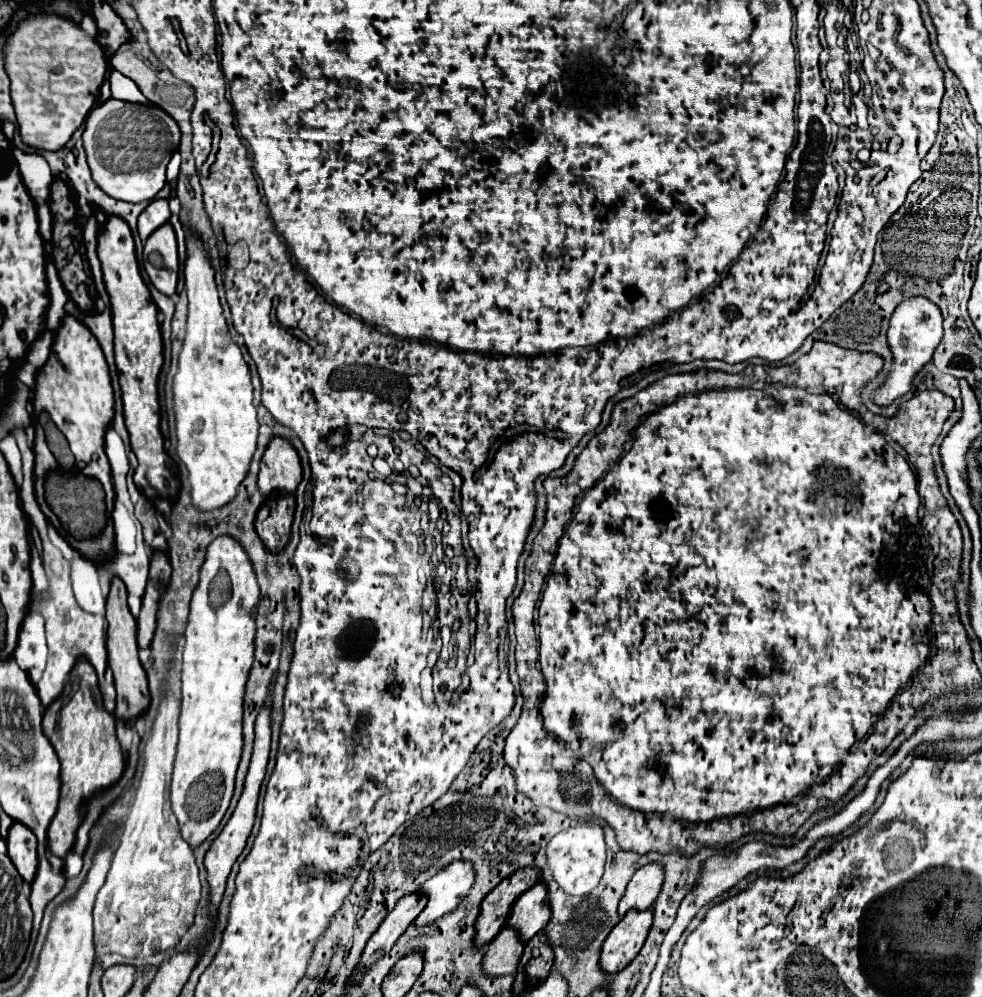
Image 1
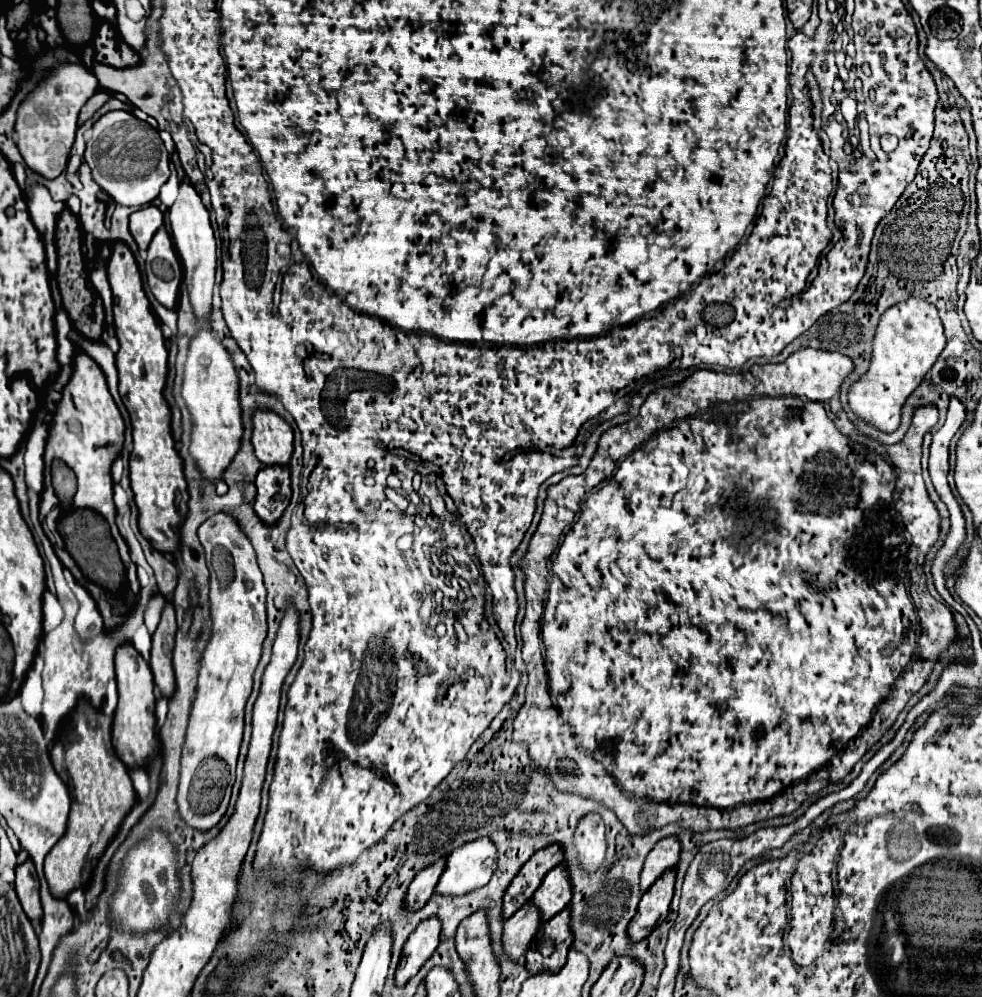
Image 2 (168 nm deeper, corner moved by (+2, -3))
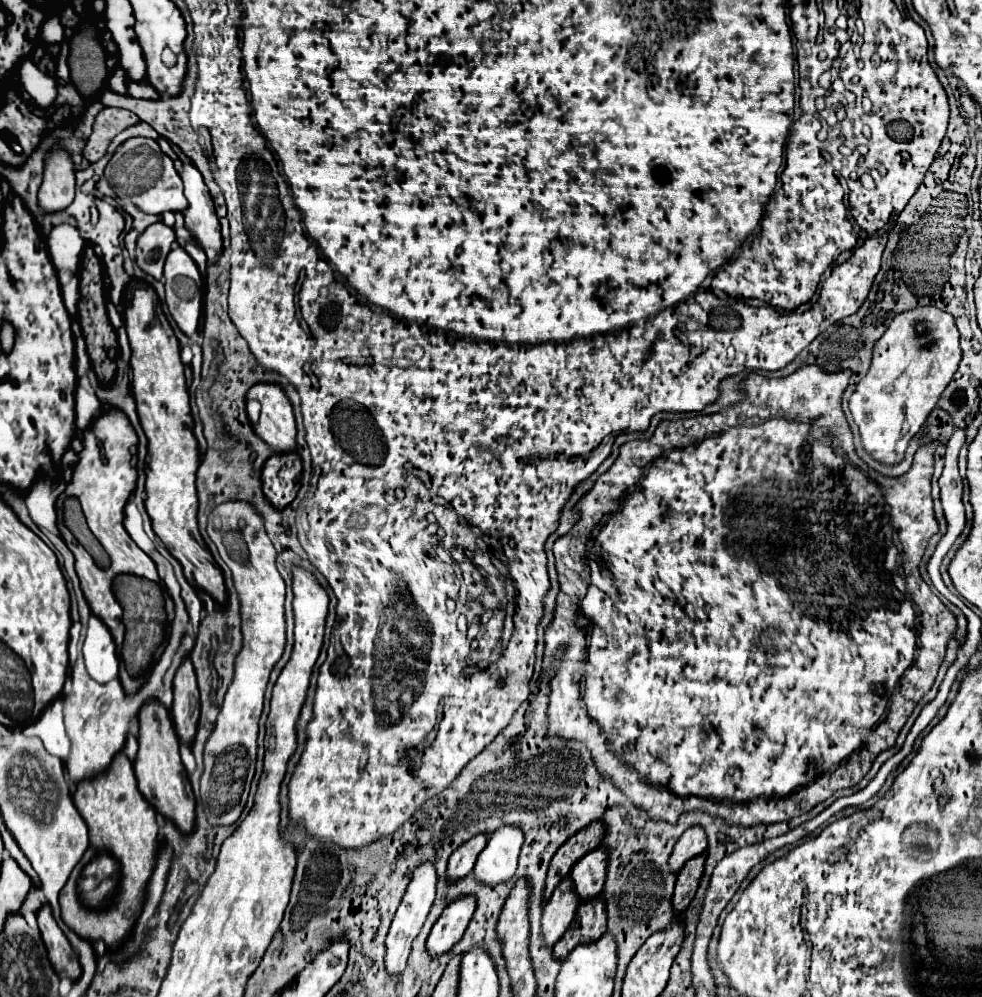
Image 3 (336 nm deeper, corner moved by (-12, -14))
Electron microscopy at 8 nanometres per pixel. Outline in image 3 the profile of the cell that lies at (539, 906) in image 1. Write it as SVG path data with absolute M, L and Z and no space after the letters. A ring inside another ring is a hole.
M598 846L572 868L570 876L576 882L576 894L582 900L594 898L602 892L606 880L606 858L608 850L604 846Z

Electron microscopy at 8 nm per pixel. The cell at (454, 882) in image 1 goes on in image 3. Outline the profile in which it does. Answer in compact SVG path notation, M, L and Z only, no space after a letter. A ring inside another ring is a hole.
M500 826L494 834L490 834L486 848L480 852L474 876L488 886L496 886L512 878L518 866L522 842L524 834L518 826Z

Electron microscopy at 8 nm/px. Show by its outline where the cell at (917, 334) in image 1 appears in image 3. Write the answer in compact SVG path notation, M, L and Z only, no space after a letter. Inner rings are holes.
M918 306L918 308L906 310L906 312L898 314L888 324L882 338L874 344L872 364L870 364L866 376L856 384L856 390L850 396L850 412L854 416L854 422L860 428L862 448L876 462L886 464L886 466L894 466L904 460L904 452L906 452L908 442L922 428L928 414L936 408L940 394L944 392L944 388L950 384L952 376L956 374L960 354L962 354L960 334L954 324L954 318L936 306ZM918 322L924 322L928 326L928 334L924 334L922 338L916 336L916 332L914 332L914 326Z

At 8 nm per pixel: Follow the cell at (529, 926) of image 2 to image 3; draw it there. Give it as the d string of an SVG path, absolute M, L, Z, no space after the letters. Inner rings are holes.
M568 876L566 880L558 884L558 888L554 890L554 894L550 896L550 900L544 906L542 936L548 946L554 946L562 938L562 934L566 932L566 928L570 926L576 914L578 904L580 904L580 898L574 890L572 878Z

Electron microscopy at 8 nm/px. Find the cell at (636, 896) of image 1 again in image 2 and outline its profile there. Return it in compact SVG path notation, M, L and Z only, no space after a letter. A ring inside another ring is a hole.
M666 837L654 845L648 853L644 869L640 873L640 891L646 893L656 879L660 879L668 869L674 869L680 857L680 843L676 837Z

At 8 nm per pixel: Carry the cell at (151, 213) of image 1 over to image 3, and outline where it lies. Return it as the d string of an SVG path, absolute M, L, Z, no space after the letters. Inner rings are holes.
M156 222L144 230L136 242L136 264L152 278L162 278L162 268L168 252L172 250L176 236L174 230L162 222Z

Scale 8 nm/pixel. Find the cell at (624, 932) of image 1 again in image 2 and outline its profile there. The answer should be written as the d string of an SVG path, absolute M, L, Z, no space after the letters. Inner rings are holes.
M670 869L662 879L658 879L658 883L650 887L650 891L642 895L640 907L636 909L632 923L628 923L628 939L640 943L652 933L654 927L658 927L666 919L674 895L674 877L676 873L674 869Z

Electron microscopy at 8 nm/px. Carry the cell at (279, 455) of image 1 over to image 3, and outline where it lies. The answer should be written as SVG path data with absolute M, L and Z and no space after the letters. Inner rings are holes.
M254 384L246 398L256 398L262 404L260 420L254 426L256 434L274 450L288 452L296 448L296 422L290 400L278 384Z

